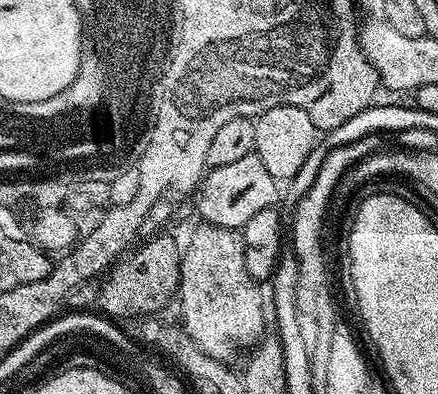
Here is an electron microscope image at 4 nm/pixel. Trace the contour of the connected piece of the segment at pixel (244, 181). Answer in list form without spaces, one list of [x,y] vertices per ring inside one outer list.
[[[253,152],[234,164],[212,168],[204,176],[197,197],[197,207],[206,224],[240,230],[260,210],[276,206],[281,191],[278,182],[263,165],[262,159]]]

